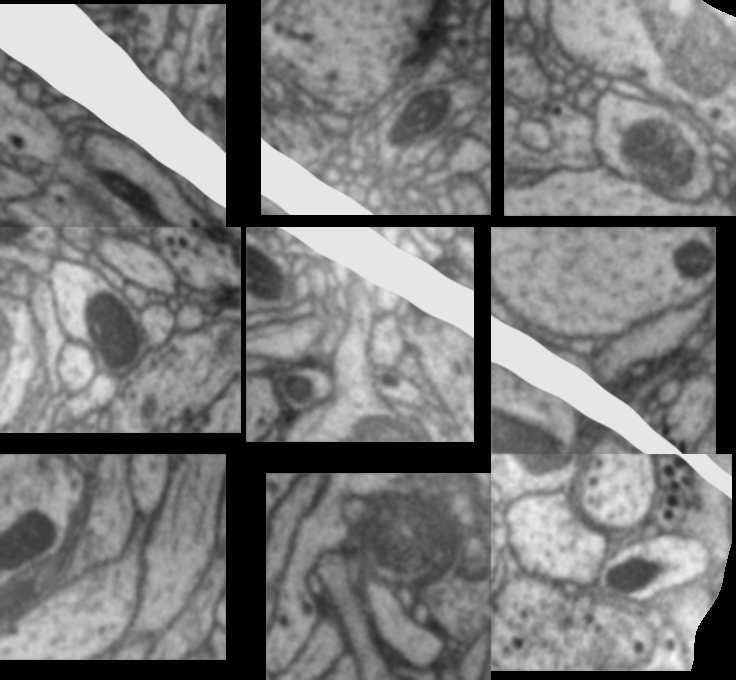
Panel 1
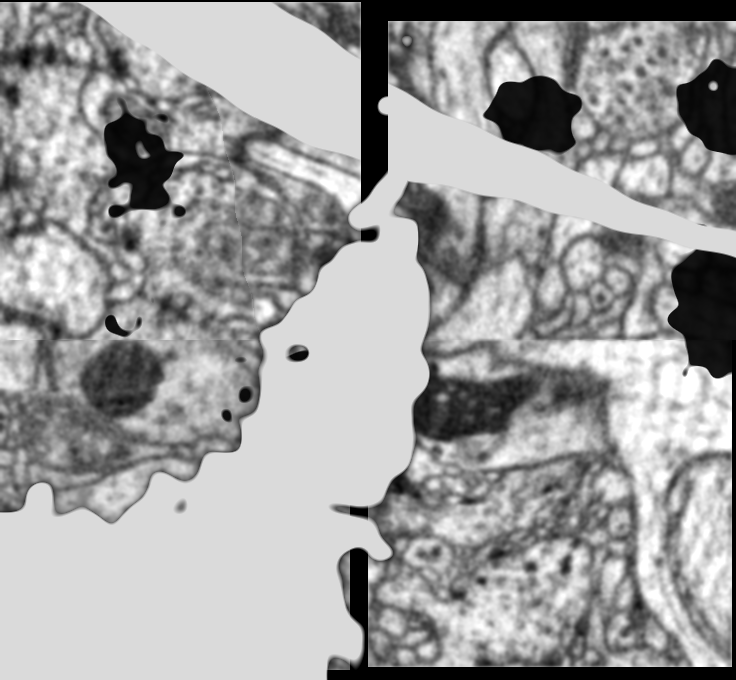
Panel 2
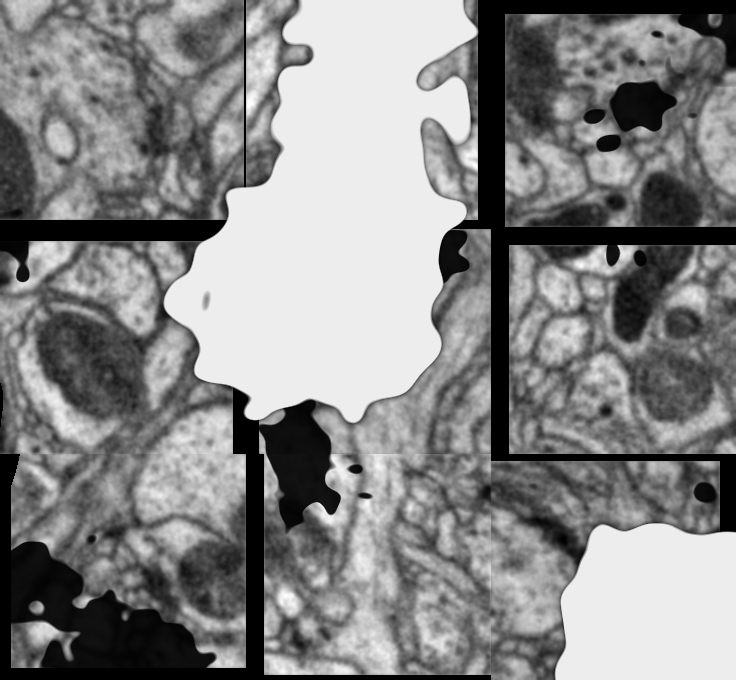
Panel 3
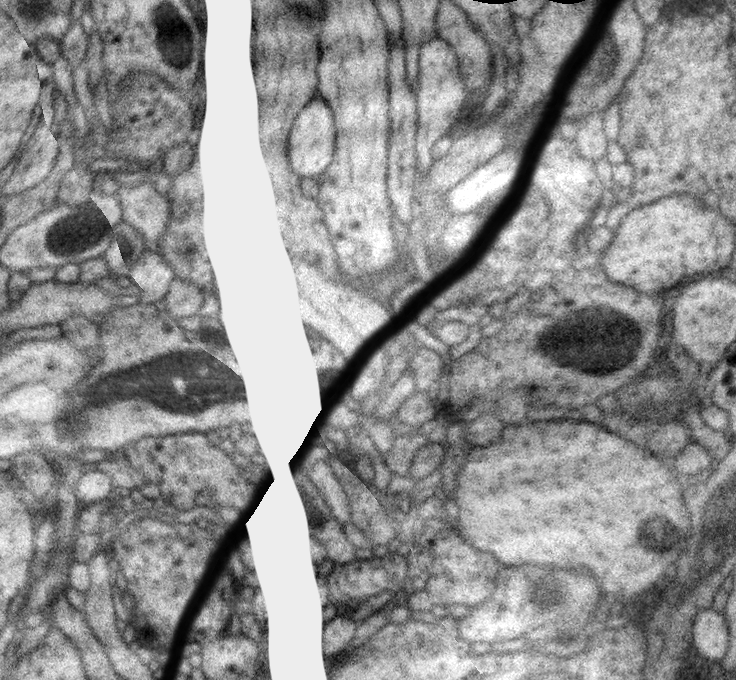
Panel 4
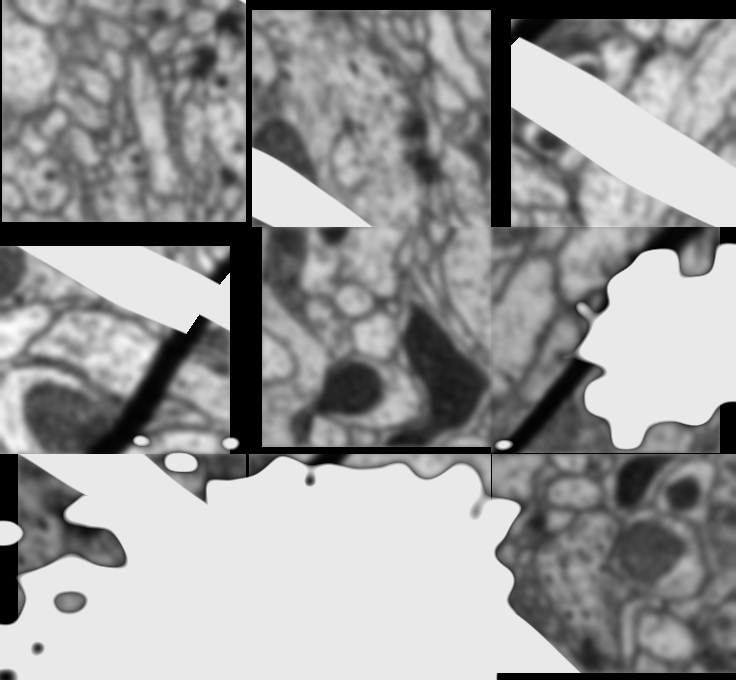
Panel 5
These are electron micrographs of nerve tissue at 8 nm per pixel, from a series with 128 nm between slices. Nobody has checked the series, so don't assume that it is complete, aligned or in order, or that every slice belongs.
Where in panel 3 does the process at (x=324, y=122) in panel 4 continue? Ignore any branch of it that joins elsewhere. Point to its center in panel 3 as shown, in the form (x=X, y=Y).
(x=513, y=170)

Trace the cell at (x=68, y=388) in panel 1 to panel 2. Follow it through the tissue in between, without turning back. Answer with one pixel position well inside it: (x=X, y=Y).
(x=649, y=176)

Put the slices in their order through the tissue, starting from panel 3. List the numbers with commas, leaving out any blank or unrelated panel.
3, 5, 1, 4, 2

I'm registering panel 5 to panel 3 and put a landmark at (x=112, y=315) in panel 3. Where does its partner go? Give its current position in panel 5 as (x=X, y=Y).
(x=100, y=381)

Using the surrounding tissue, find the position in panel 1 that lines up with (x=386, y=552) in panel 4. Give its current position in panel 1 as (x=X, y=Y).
(x=524, y=109)

